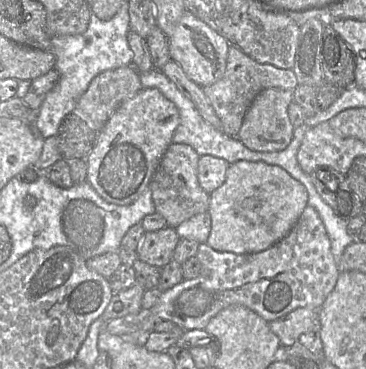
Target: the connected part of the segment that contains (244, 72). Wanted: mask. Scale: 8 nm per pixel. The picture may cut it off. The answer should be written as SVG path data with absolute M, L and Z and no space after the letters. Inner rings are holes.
M230 45L223 76L215 83L203 87L203 92L222 123L222 132L237 137L244 116L258 93L268 88L294 90L297 85L297 77L292 69L281 69L268 63L259 63L237 46Z

